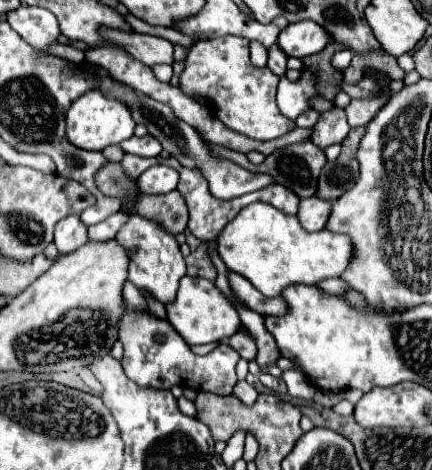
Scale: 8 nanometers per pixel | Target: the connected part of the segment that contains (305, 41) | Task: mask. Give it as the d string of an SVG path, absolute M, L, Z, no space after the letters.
M299 21L299 23L289 23L287 29L283 29L277 37L277 45L283 49L287 57L307 57L319 53L327 43L329 35L325 29L321 29L313 21Z

